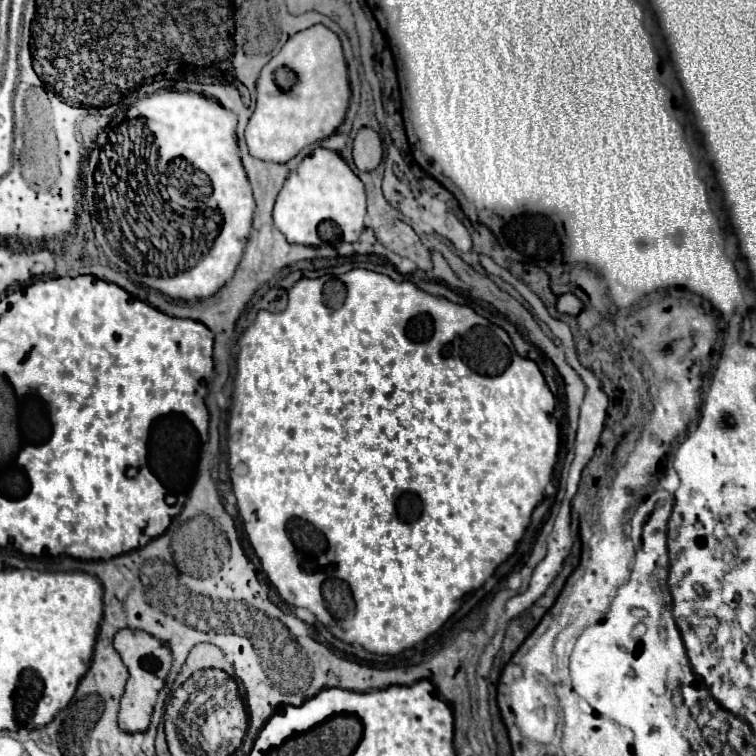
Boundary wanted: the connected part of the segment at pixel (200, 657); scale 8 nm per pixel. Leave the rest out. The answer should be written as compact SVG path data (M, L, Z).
M198 643L198 645L190 651L190 655L188 655L188 659L186 659L186 663L184 663L184 667L180 669L180 673L178 673L178 677L176 677L176 685L182 685L194 671L208 669L208 667L222 669L222 671L226 671L228 675L234 675L234 669L232 669L232 665L226 661L222 649L218 649L218 647L212 645L212 643Z

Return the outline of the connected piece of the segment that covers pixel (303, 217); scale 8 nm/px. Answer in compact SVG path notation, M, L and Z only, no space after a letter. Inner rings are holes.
M316 147L312 155L290 171L274 205L274 223L290 243L320 247L336 241L356 241L364 231L366 193L362 181L346 161L330 149Z

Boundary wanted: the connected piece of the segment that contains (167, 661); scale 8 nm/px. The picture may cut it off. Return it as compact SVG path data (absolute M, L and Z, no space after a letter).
M120 629L114 637L114 649L120 653L124 665L130 671L130 679L126 683L126 691L122 695L120 703L120 713L118 713L118 723L122 731L136 733L136 731L146 731L150 725L152 709L158 697L158 691L164 687L166 675L172 667L172 653L168 645L144 631L134 631L134 629Z

